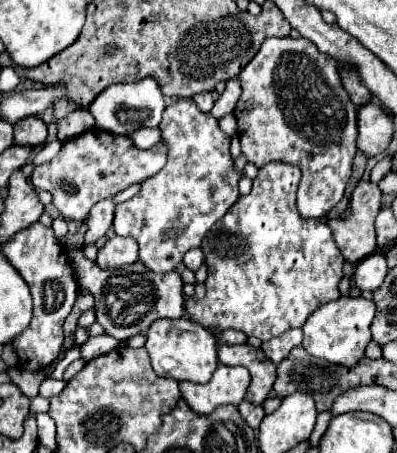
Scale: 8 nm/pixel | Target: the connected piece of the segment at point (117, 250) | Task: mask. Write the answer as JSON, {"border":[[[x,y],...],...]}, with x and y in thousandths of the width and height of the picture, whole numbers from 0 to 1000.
{"border":[[[280,523],[259,550],[249,550],[244,563],[244,585],[254,594],[290,594],[290,589],[310,589],[325,581],[345,576],[345,536],[340,528],[315,528],[315,523]]]}

